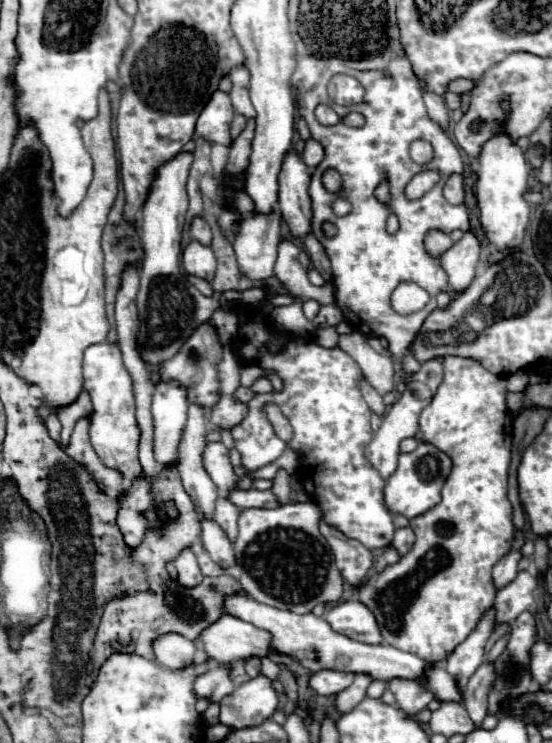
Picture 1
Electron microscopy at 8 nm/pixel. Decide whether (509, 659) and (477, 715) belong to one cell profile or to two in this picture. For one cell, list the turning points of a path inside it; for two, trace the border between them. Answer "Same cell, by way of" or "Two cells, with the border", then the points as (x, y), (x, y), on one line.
Two cells, with the border (488, 714), (489, 689), (492, 688), (493, 683), (496, 681), (496, 673), (492, 663)

